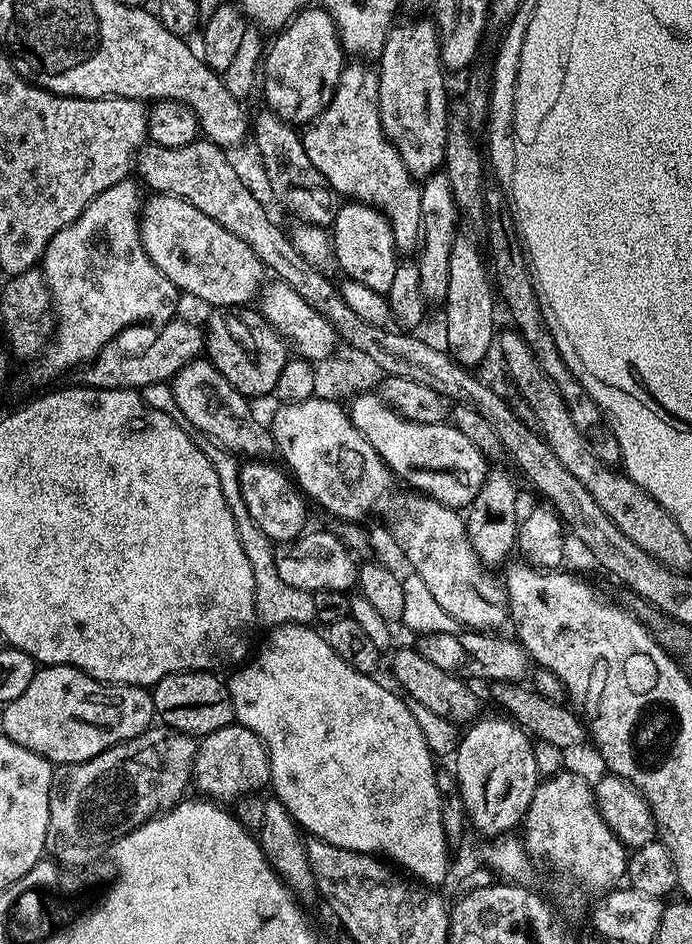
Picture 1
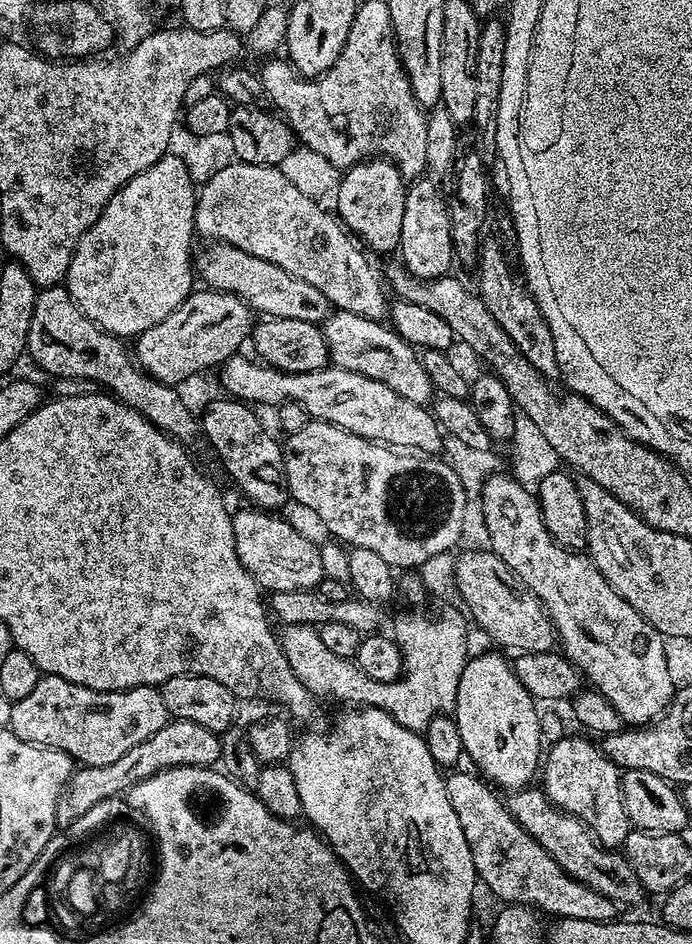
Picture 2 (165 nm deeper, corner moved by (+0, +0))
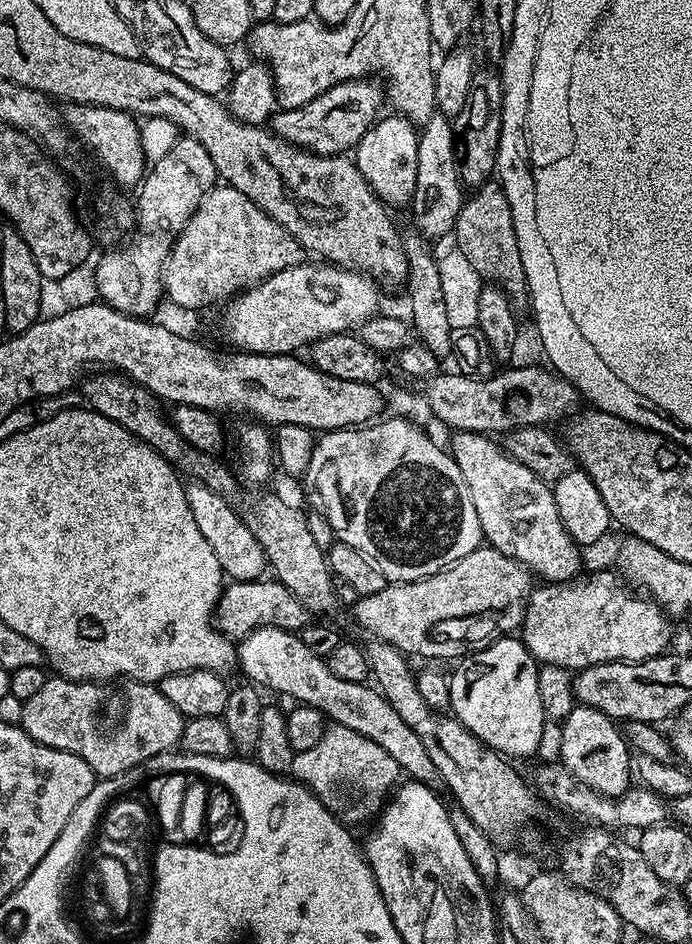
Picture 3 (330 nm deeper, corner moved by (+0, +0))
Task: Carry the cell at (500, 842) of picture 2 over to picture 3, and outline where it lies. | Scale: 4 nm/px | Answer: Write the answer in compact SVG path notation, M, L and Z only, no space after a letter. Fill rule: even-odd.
M266 626L256 628L249 636L243 637L238 644L238 668L244 671L253 685L272 692L281 692L284 696L296 700L297 705L309 704L323 712L331 723L341 724L350 730L358 730L370 742L378 742L394 762L398 762L401 773L415 783L435 785L440 780L438 766L426 754L422 738L402 722L398 710L386 702L386 698L371 683L345 682L330 670L327 659L312 653L302 643L295 631L287 628ZM435 782L435 783L434 783Z

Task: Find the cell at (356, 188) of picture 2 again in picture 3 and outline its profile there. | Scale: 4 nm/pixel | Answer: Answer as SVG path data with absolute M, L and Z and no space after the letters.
M384 114L356 143L354 159L358 170L362 170L362 178L366 178L374 194L385 206L396 209L403 204L404 207L411 205L412 195L418 182L419 137L417 125L412 121L399 114Z

